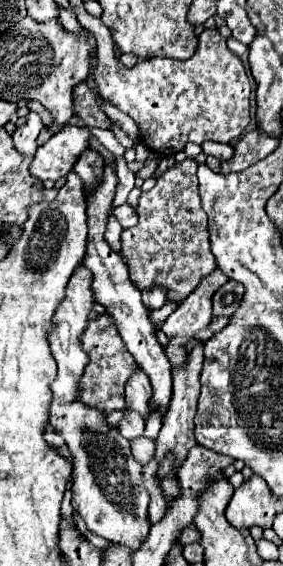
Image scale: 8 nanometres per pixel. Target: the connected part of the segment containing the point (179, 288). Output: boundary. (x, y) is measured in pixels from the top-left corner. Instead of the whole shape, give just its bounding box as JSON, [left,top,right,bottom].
[120,159,216,305]

